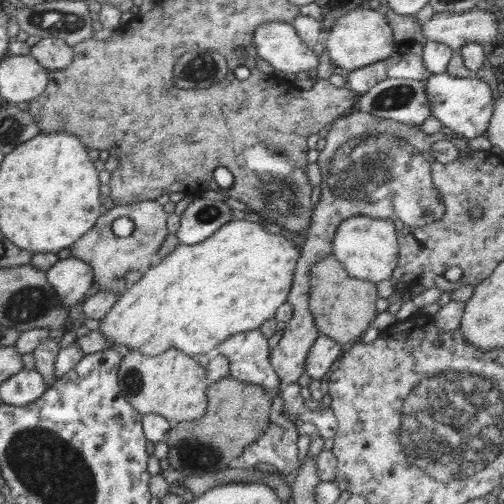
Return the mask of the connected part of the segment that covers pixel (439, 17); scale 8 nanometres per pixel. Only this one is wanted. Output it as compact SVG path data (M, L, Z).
M476 8L461 13L435 12L428 21L420 24L424 38L436 41L451 49L460 48L466 42L477 42L487 50L495 45L496 36L503 31L497 11Z

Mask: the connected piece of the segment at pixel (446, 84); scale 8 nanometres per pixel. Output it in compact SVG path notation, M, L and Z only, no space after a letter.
M446 72L431 74L425 81L432 117L442 122L446 131L467 140L483 136L492 120L495 101L492 98L492 89L485 81L476 77L458 77Z

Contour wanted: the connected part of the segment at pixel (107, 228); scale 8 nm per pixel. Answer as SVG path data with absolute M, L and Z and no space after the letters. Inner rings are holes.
M141 201L136 204L116 205L100 215L96 224L82 238L79 238L70 250L70 257L85 261L94 273L93 285L99 290L109 290L121 294L130 284L126 275L132 271L144 273L152 265L153 257L158 253L165 238L170 233L167 229L167 214L156 201ZM127 216L134 222L133 232L126 237L118 237L112 232L112 222L116 218Z

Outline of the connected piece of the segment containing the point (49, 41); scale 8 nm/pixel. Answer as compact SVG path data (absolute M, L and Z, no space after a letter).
M60 37L40 39L29 54L49 71L66 68L74 58L73 47Z

